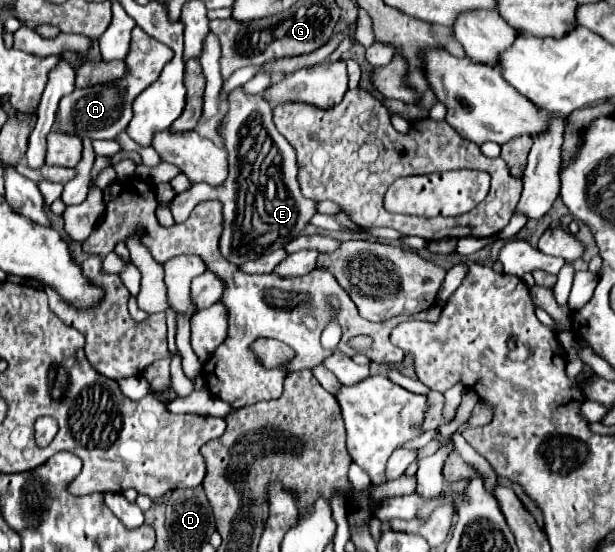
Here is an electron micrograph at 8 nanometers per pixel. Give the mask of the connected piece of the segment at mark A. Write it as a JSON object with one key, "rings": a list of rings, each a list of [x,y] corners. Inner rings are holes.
{"rings":[[[142,28],[132,30],[130,52],[126,56],[126,76],[120,80],[96,84],[90,88],[76,88],[72,94],[64,96],[58,104],[56,112],[56,130],[62,134],[86,136],[90,140],[112,140],[120,132],[126,130],[128,122],[132,120],[132,102],[134,98],[144,92],[162,72],[164,64],[172,58],[172,50],[156,40],[152,40]]]}

